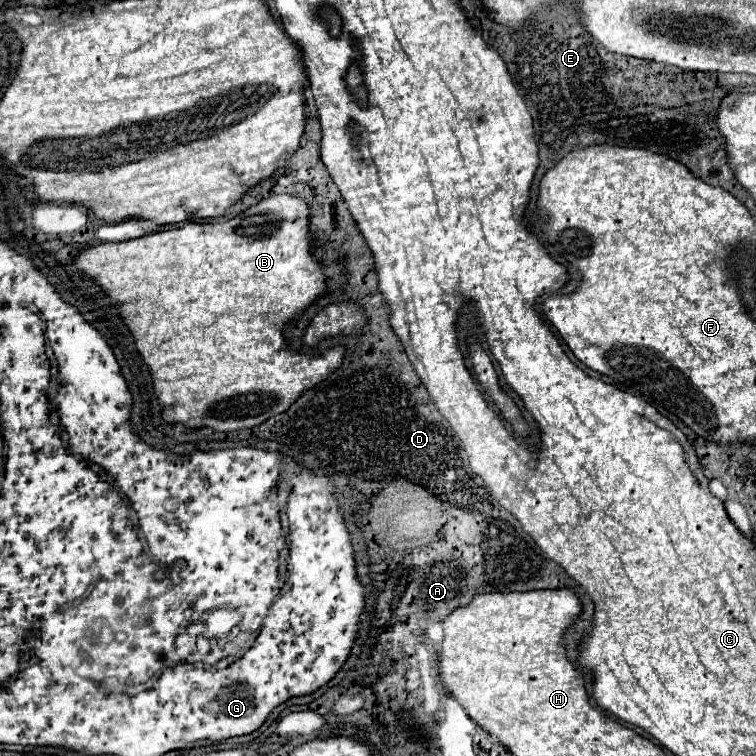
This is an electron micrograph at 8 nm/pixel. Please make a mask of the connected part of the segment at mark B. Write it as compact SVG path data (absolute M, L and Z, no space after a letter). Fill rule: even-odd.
M270 195L266 199L260 199L256 205L250 207L250 229L240 231L236 227L236 221L226 221L226 223L184 223L174 229L166 229L160 233L152 233L146 237L122 241L122 243L100 243L96 247L86 249L78 259L76 267L96 281L98 285L104 287L106 295L112 301L118 301L118 309L122 317L126 319L134 339L136 347L144 359L144 363L152 369L152 381L156 395L160 403L164 405L164 419L170 423L182 423L186 427L212 427L218 431L236 431L236 429L246 429L260 425L268 421L270 417L288 411L288 407L308 389L316 387L322 383L328 375L332 375L342 363L344 363L344 353L346 349L340 345L334 345L328 349L324 355L306 355L306 353L294 353L288 349L284 341L284 327L286 323L292 323L300 313L304 313L318 297L328 293L326 285L326 275L322 271L322 263L318 257L314 257L312 245L310 245L310 209L308 203L296 195Z

